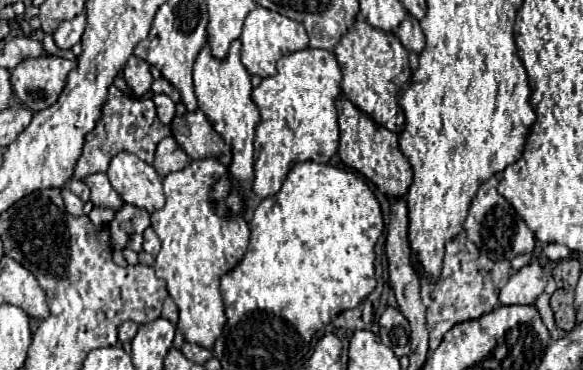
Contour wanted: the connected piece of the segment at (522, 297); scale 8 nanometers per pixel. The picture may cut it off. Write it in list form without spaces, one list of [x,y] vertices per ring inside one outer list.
[[[533,257],[525,267],[509,277],[499,293],[499,303],[503,305],[533,305],[547,285],[547,273]]]

